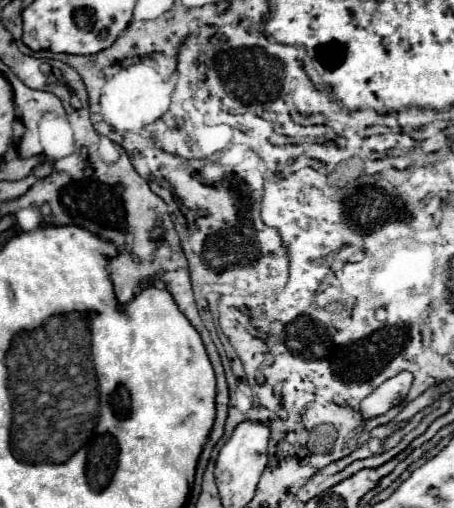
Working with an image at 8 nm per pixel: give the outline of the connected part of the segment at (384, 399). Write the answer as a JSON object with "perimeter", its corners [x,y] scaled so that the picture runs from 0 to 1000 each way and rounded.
{"perimeter":[[[879,732],[874,740],[848,748],[795,791],[800,827],[830,823],[839,815],[852,815],[866,799],[879,799],[905,764],[905,752],[910,752],[910,740],[901,732]]]}

